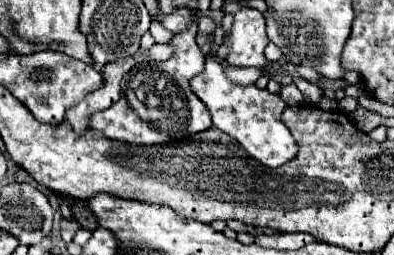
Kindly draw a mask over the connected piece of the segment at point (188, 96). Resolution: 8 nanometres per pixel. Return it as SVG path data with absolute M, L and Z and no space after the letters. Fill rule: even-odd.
M192 23L186 31L174 35L170 41L170 47L174 49L172 57L160 63L148 63L140 89L126 91L118 99L118 103L108 107L106 111L96 113L90 119L90 127L94 127L106 139L130 145L166 145L170 141L184 139L186 135L210 129L210 113L190 89L190 79L204 69L204 55L196 45L196 33L198 25Z

